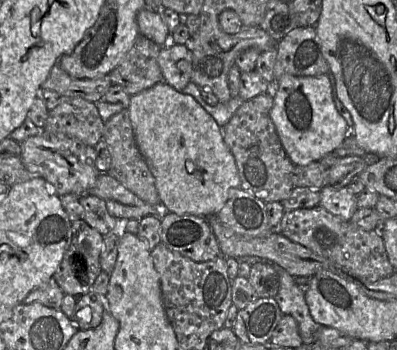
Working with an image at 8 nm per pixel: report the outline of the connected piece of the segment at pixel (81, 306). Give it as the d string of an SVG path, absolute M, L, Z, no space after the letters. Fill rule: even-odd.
M91 290L77 298L72 320L79 329L93 329L101 324L107 310L106 296Z

